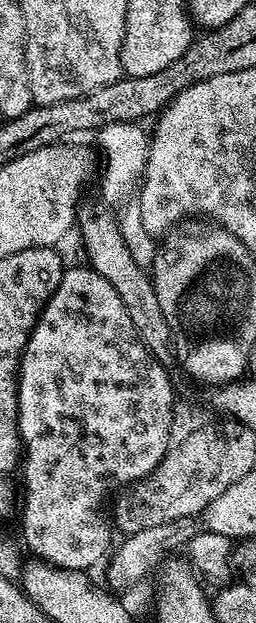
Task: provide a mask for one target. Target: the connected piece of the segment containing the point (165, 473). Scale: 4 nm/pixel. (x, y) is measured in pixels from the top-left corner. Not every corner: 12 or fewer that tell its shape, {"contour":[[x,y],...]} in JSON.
{"contour":[[172,444],[150,477],[118,494],[120,534],[195,515],[191,489]]}

